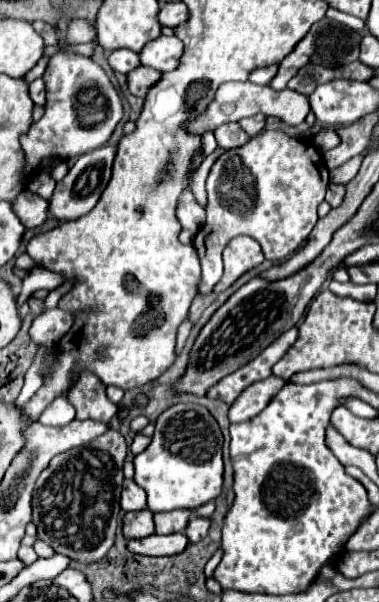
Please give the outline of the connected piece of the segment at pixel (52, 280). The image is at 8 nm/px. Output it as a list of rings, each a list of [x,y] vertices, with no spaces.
[[[33,266],[27,270],[27,276],[23,278],[22,290],[17,298],[18,307],[28,301],[29,296],[39,290],[39,288],[47,288],[47,290],[55,290],[57,286],[63,284],[63,276],[55,274],[43,266]]]

